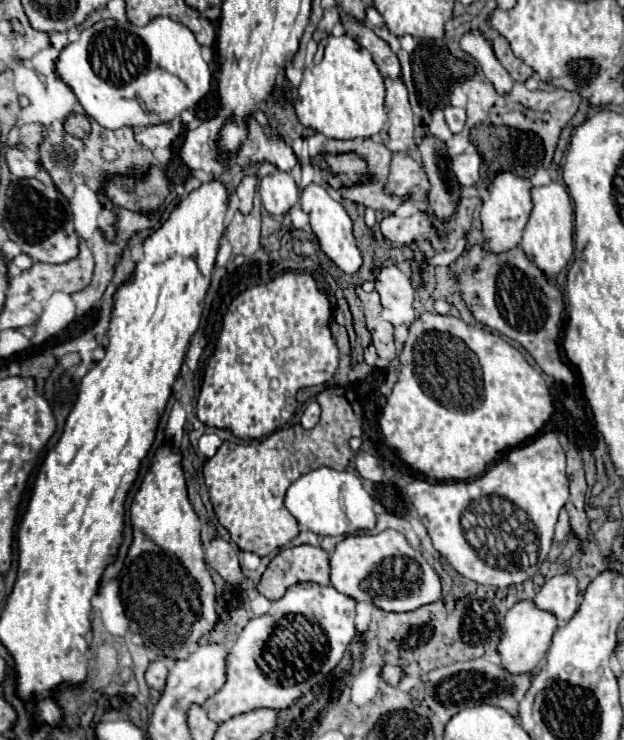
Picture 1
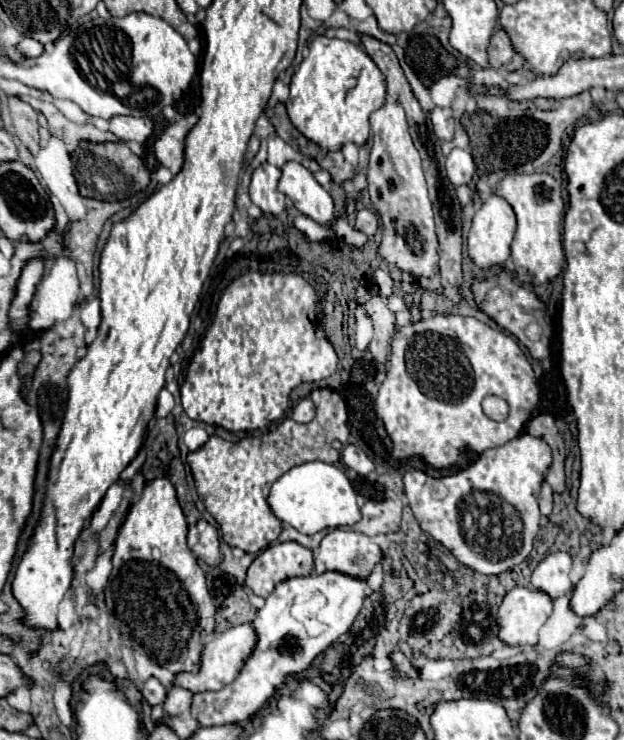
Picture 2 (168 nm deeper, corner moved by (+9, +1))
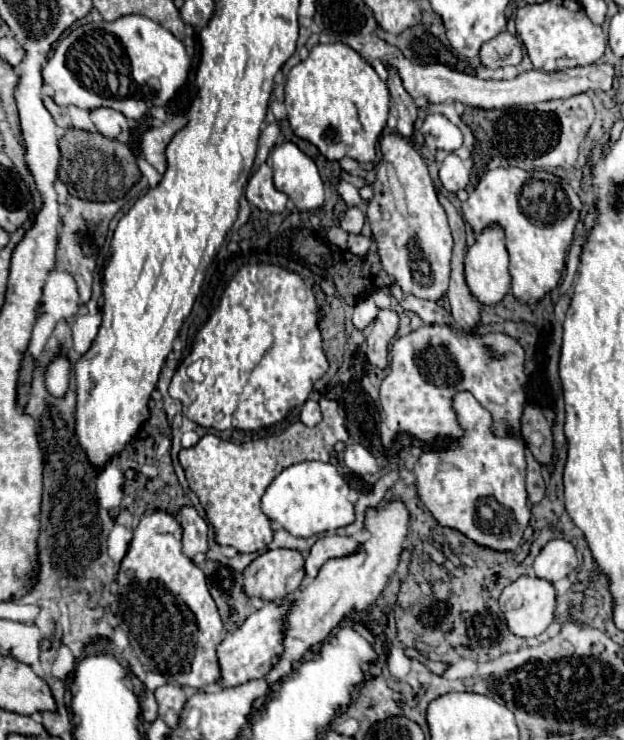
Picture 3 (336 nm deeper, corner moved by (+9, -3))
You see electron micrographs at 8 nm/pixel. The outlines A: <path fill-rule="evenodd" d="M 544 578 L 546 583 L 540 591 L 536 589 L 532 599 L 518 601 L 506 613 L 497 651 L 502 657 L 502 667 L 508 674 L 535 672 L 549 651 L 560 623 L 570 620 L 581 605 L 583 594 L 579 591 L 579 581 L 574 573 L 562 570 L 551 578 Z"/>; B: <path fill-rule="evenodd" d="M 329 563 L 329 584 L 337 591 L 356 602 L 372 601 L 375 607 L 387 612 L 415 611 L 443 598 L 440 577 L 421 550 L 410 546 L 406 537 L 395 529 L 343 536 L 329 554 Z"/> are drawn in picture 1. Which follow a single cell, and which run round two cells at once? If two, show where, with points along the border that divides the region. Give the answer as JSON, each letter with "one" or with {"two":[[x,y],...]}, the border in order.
{"A":{"two":[[532,599],[539,608],[549,610],[560,622]]},"B":"one"}

